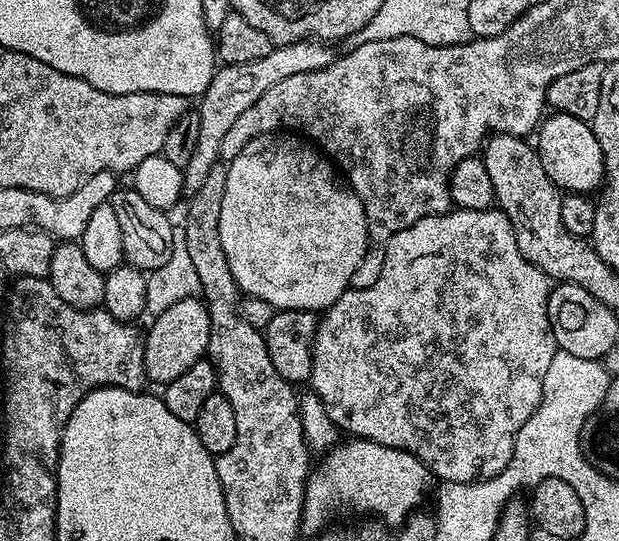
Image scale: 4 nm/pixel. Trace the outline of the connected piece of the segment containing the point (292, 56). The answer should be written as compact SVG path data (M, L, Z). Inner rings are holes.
M309 39L307 41L295 41L289 45L274 47L270 55L263 59L254 59L254 63L242 63L241 65L224 65L217 68L216 74L210 79L206 91L198 98L198 147L194 147L194 155L190 155L190 163L184 168L184 192L191 195L206 183L206 175L220 161L220 148L222 138L230 126L237 121L238 115L242 115L274 83L282 83L282 79L290 79L290 75L298 75L306 71L314 71L326 67L334 60L333 46L331 44Z

